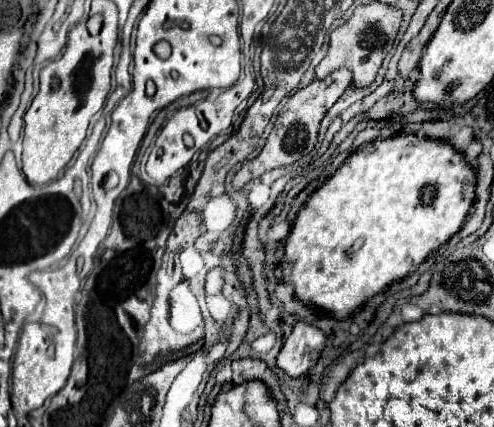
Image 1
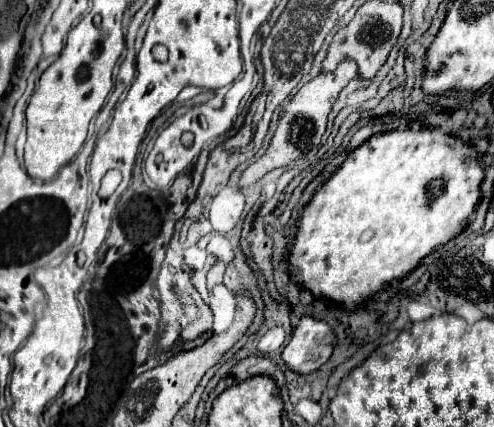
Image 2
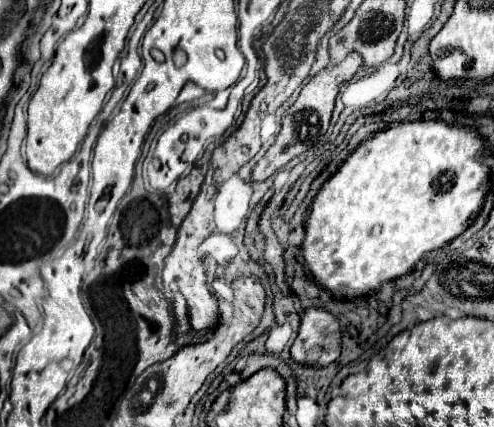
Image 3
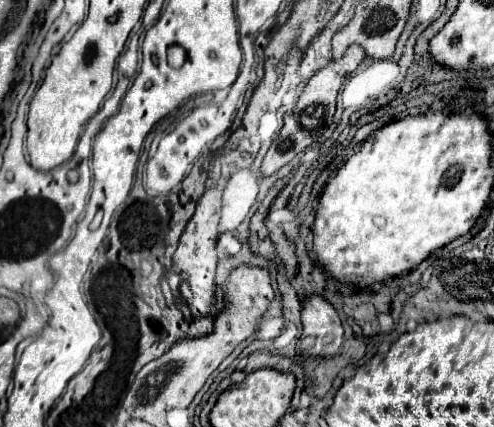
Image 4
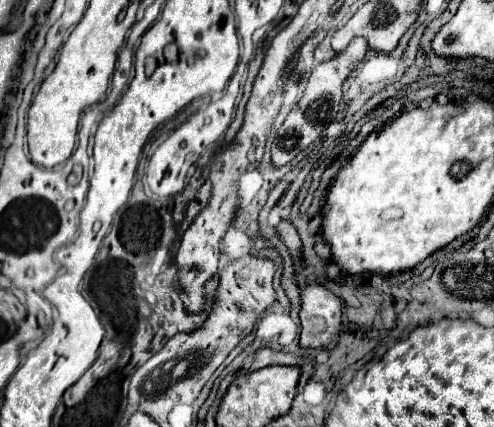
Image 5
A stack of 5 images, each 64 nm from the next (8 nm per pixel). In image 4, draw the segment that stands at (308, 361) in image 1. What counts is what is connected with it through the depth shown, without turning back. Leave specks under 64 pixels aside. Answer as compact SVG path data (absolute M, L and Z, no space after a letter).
M312 296L302 310L302 334L296 342L300 356L334 358L342 348L342 322L338 312L320 296Z

